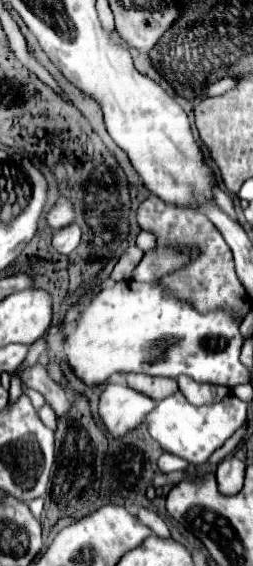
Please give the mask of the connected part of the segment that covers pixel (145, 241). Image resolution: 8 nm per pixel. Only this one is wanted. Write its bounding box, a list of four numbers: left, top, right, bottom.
[136,230,157,252]

